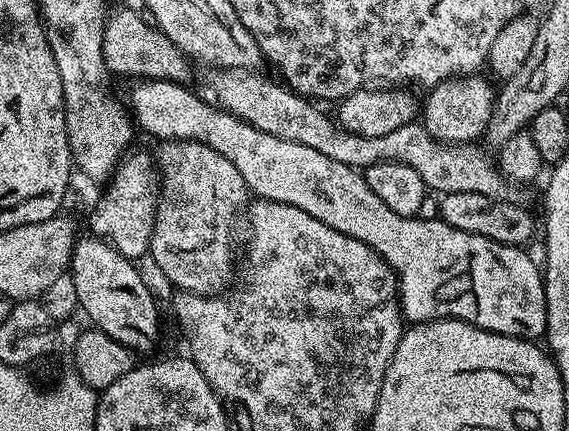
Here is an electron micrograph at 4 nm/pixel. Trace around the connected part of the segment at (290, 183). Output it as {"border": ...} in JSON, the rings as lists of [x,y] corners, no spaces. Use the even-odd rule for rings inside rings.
{"border":[[[144,79],[138,80],[137,85],[129,93],[129,101],[127,100],[128,108],[131,110],[131,116],[135,122],[136,128],[141,129],[145,133],[150,133],[153,137],[161,137],[162,142],[167,141],[198,141],[207,147],[211,147],[215,151],[219,151],[219,155],[223,155],[227,159],[231,159],[231,163],[235,163],[235,167],[239,167],[239,175],[243,175],[245,186],[248,187],[250,194],[254,198],[263,201],[274,201],[275,203],[283,203],[291,207],[299,207],[299,211],[307,211],[307,215],[311,215],[311,219],[319,219],[319,223],[327,223],[327,227],[331,227],[335,231],[339,231],[343,235],[347,235],[351,239],[359,239],[359,243],[367,243],[367,247],[371,247],[387,262],[394,273],[397,274],[397,299],[401,303],[401,315],[406,322],[420,323],[423,321],[442,321],[450,317],[456,321],[466,321],[480,329],[486,329],[492,333],[499,335],[507,335],[508,337],[524,337],[526,341],[536,342],[538,339],[544,338],[545,328],[547,327],[547,303],[545,302],[545,279],[542,270],[525,254],[524,248],[516,245],[504,245],[503,243],[495,243],[490,237],[483,235],[475,235],[467,231],[459,231],[455,227],[451,227],[447,222],[440,219],[434,221],[421,221],[422,219],[395,219],[391,207],[387,207],[387,203],[383,203],[379,199],[379,195],[363,191],[363,177],[358,170],[353,169],[350,165],[343,163],[335,163],[335,159],[327,159],[327,155],[315,151],[315,147],[303,147],[303,143],[291,143],[287,139],[279,139],[275,135],[267,135],[267,131],[259,131],[259,127],[251,127],[251,123],[247,123],[243,119],[239,119],[235,115],[228,113],[226,109],[214,103],[212,100],[200,97],[197,93],[192,93],[188,88],[188,84],[180,81],[147,81]]]}

